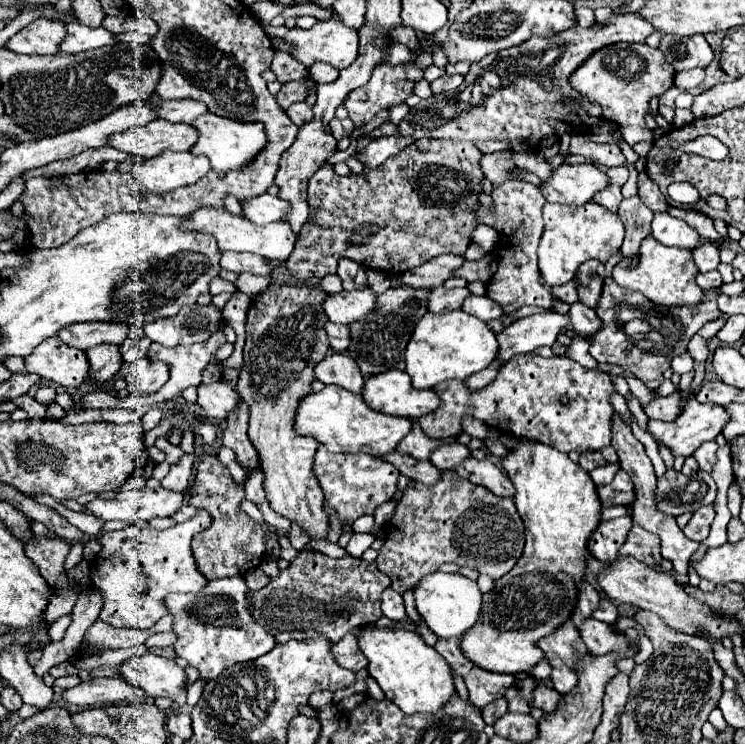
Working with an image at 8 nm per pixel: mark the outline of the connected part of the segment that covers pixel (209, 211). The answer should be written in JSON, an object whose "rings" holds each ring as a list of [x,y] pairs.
{"rings":[[[198,207],[194,213],[186,215],[186,221],[182,221],[180,227],[184,231],[210,233],[216,239],[220,251],[240,251],[240,253],[246,251],[246,253],[256,253],[256,255],[262,255],[266,259],[276,259],[276,261],[286,261],[296,243],[296,235],[284,221],[276,221],[276,223],[258,227],[254,223],[248,223],[248,219],[244,219],[240,215],[228,213],[224,207]]]}

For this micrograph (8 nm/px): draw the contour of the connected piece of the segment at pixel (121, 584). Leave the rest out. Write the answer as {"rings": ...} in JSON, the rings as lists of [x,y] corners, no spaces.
{"rings":[[[198,509],[192,519],[164,531],[128,525],[120,531],[104,531],[98,535],[102,551],[90,569],[90,585],[96,587],[104,599],[100,619],[112,627],[150,629],[160,617],[168,614],[164,605],[168,593],[194,593],[204,589],[206,581],[200,571],[196,571],[190,541],[192,535],[208,527],[210,515],[204,509]]]}

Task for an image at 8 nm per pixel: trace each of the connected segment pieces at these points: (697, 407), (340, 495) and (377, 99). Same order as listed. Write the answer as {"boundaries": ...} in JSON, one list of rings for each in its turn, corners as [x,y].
{"boundaries":[[[[690,397],[684,413],[678,419],[674,419],[670,423],[648,421],[648,433],[656,439],[658,445],[668,447],[674,457],[678,457],[678,455],[688,457],[688,455],[692,455],[692,451],[696,451],[696,447],[700,447],[700,443],[712,441],[716,435],[720,435],[726,421],[728,421],[728,413],[724,411],[724,407],[714,405],[714,403],[702,405],[702,403],[696,403],[696,397]]],[[[320,445],[314,459],[314,471],[326,501],[338,511],[342,523],[356,521],[362,515],[372,515],[378,505],[390,501],[398,491],[396,479],[400,473],[390,463],[384,463],[384,459],[366,453],[328,453],[328,449]]],[[[408,63],[408,65],[380,65],[380,67],[376,67],[376,71],[372,73],[370,81],[364,87],[352,91],[344,99],[344,107],[348,111],[348,117],[356,125],[360,125],[360,123],[368,123],[378,111],[388,109],[388,107],[398,105],[398,103],[404,103],[404,99],[412,93],[414,83],[422,79],[422,73],[424,71],[418,69],[414,63]]]]}

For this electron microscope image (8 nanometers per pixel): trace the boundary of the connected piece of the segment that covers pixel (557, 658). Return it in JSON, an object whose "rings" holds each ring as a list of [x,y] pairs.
{"rings":[[[566,621],[554,633],[538,639],[536,647],[540,647],[544,651],[544,659],[552,667],[550,679],[552,679],[554,689],[560,695],[572,691],[572,687],[576,685],[576,673],[572,673],[570,667],[580,655],[588,653],[588,649],[582,643],[574,623]]]}

